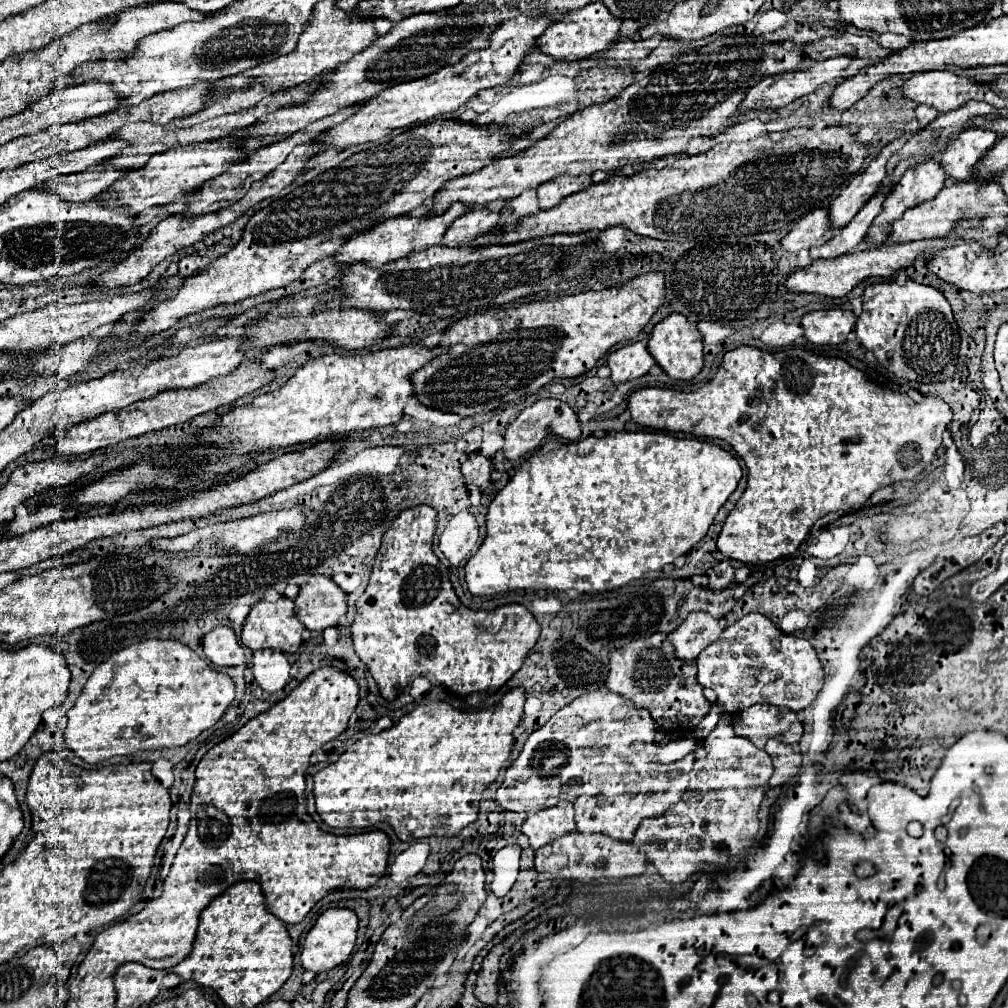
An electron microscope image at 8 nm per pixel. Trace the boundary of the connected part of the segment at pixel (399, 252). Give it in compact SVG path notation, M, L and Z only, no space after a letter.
M453 204L451 208L447 208L447 212L443 214L429 214L429 216L397 216L397 218L391 218L391 220L383 220L379 222L377 226L371 226L369 230L361 232L361 234L355 234L351 236L351 240L347 240L347 244L343 244L343 248L335 254L335 258L347 266L347 264L353 264L353 262L365 262L369 264L371 268L379 268L383 266L385 262L391 262L391 260L397 260L397 258L403 258L411 252L417 252L417 250L425 250L429 246L435 246L441 242L441 236L445 234L445 230L451 226L451 222L455 218L459 218L461 214L465 214L467 208L463 208L463 204Z

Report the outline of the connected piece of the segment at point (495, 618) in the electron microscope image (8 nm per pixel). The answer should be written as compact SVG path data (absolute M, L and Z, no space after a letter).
M413 506L403 510L383 534L369 586L355 604L357 614L351 626L353 648L369 668L385 700L395 700L417 676L425 676L435 686L447 688L465 698L471 706L477 706L521 668L527 652L535 646L541 628L533 614L521 604L505 604L493 612L475 612L463 606L451 586L449 572L441 572L441 562L433 552L435 528L437 512L431 506Z

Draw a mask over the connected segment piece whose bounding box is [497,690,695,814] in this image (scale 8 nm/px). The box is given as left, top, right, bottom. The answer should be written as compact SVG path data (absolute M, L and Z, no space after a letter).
M595 690L595 692L581 694L573 702L569 702L565 708L561 708L557 714L553 714L545 726L541 726L527 738L519 758L513 760L505 772L503 784L497 790L497 804L509 812L535 814L541 808L555 806L559 800L575 802L581 796L579 788L595 788L591 796L601 794L601 790L607 784L619 784L619 782L633 780L641 772L641 768L651 762L669 764L673 760L683 758L687 752L695 748L695 740L691 738L673 740L667 744L655 744L653 740L655 732L657 732L655 720L647 712L647 708L635 708L635 704L631 704L631 700L627 700L625 696L619 696L611 690Z

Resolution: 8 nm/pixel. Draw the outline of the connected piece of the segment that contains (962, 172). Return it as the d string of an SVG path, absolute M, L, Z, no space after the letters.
M969 128L959 134L959 138L939 156L941 166L947 176L963 182L975 172L975 164L985 156L985 152L997 142L997 134L985 128Z

